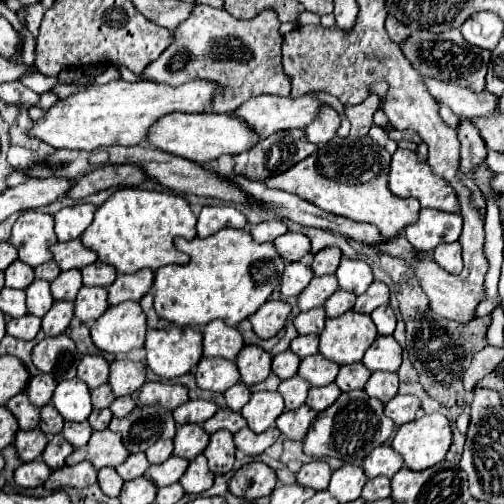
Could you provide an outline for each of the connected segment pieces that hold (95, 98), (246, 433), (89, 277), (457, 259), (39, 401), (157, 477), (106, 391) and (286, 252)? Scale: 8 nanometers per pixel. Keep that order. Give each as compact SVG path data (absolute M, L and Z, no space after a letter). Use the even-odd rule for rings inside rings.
M119 79L105 85L89 85L83 91L69 95L67 99L59 99L39 121L33 121L29 135L55 149L93 151L97 147L109 145L131 147L139 145L145 139L149 125L153 125L153 121L157 121L165 113L205 111L213 101L215 91L217 85L209 81L189 81L185 85L171 87L167 83L155 81L127 83Z
M243 427L239 429L237 435L233 435L235 439L235 447L245 453L245 455L261 455L267 447L271 447L277 439L281 437L281 431L277 427L271 427L267 429L265 433L257 435L253 433L249 427Z
M95 261L81 269L83 273L83 285L99 285L109 287L117 279L117 269L113 265L107 265L103 261Z
M455 241L453 245L439 245L433 253L433 259L447 271L447 273L461 273L463 259L461 259L461 243Z
M39 373L39 375L35 375L35 377L29 381L29 387L27 387L29 401L31 401L33 405L37 405L37 407L43 407L45 403L51 401L55 387L57 387L57 381L53 379L53 375L49 375L49 373Z
M169 457L165 463L159 465L151 465L145 471L145 477L154 483L156 487L165 487L171 483L177 483L181 479L181 475L185 473L189 461L181 459L181 457Z
M105 383L105 385L97 387L95 391L91 391L91 399L93 399L93 407L95 409L105 409L115 401L115 395L113 395L111 387Z
M289 231L281 237L277 237L273 243L285 261L299 261L303 255L311 253L311 241L303 233Z

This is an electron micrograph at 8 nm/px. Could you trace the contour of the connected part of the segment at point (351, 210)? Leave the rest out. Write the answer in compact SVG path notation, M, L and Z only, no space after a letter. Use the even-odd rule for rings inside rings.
M333 137L313 155L279 175L265 179L265 183L267 187L295 193L329 213L341 213L343 217L355 221L369 221L371 225L377 225L381 233L385 233L385 237L391 239L397 237L399 231L409 225L409 221L417 221L419 201L399 199L389 193L389 161L391 155L371 137Z

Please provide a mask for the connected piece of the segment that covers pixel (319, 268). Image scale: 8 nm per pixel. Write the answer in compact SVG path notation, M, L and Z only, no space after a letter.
M325 247L319 253L315 253L311 269L315 275L331 275L337 271L341 261L341 249L339 247Z

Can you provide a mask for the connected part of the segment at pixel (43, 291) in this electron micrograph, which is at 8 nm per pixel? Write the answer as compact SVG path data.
M35 279L29 287L27 287L27 309L29 313L37 315L37 317L43 317L51 305L53 305L53 297L51 297L51 291L49 291L49 283L47 281L41 281L41 279Z

